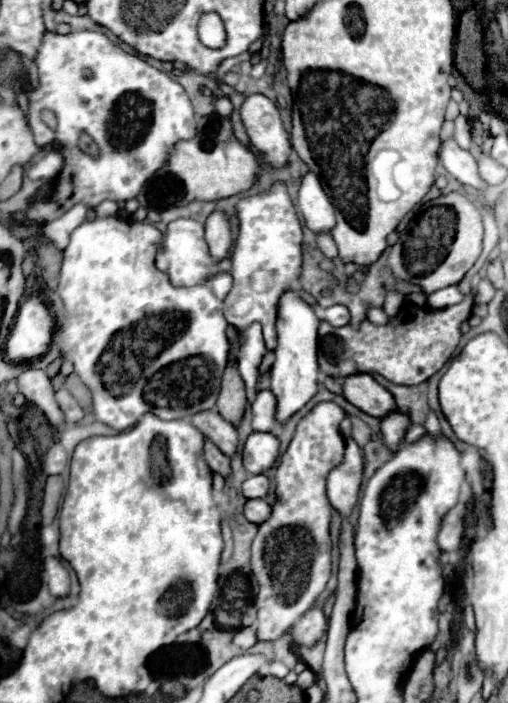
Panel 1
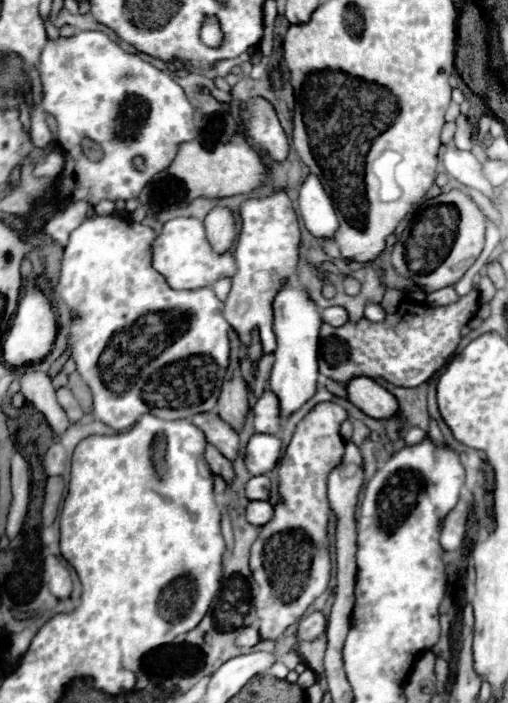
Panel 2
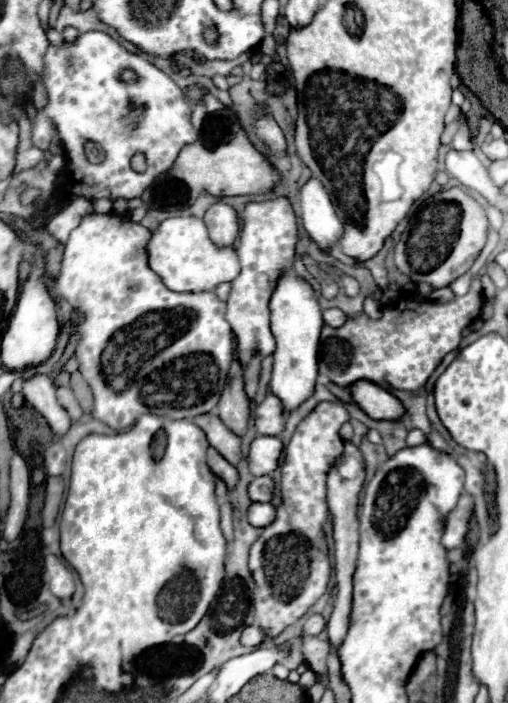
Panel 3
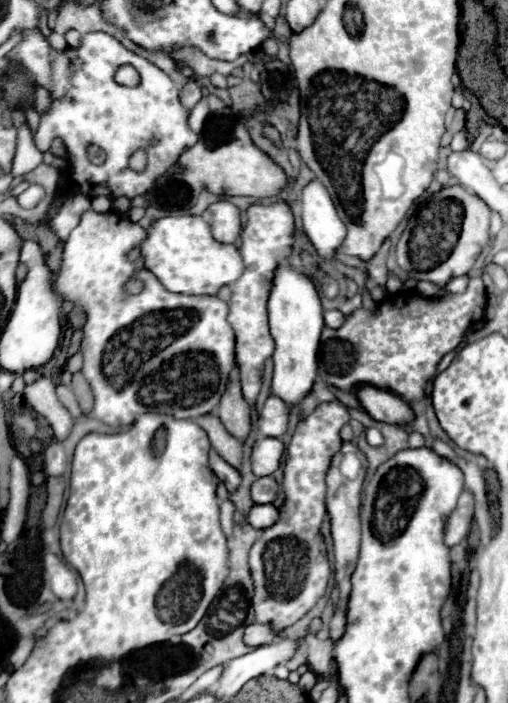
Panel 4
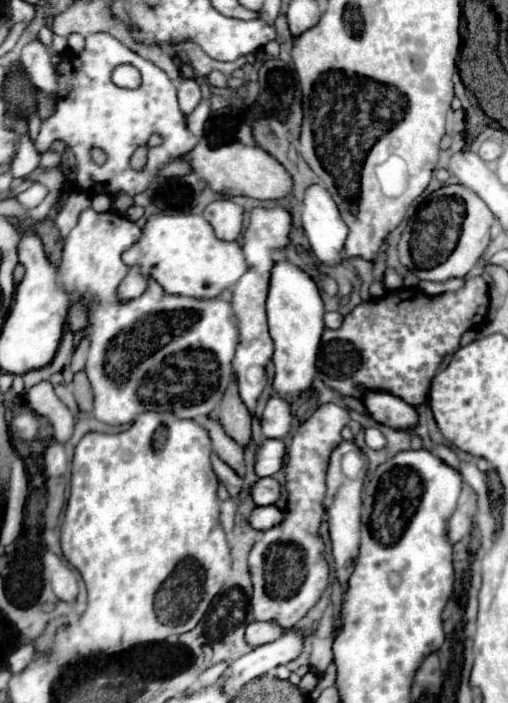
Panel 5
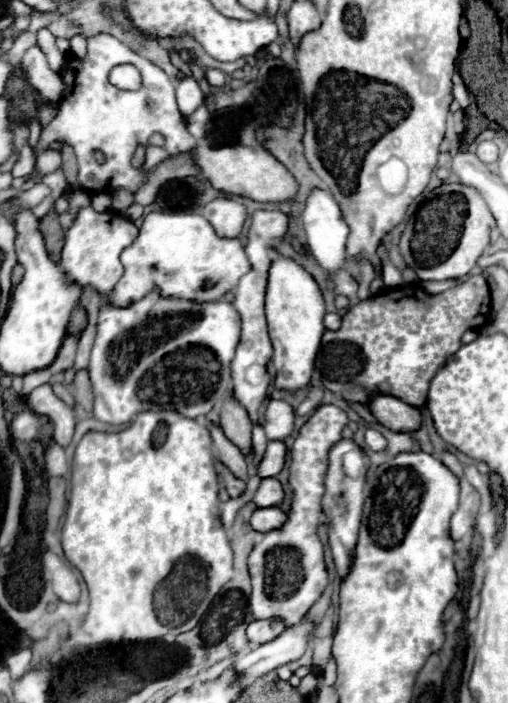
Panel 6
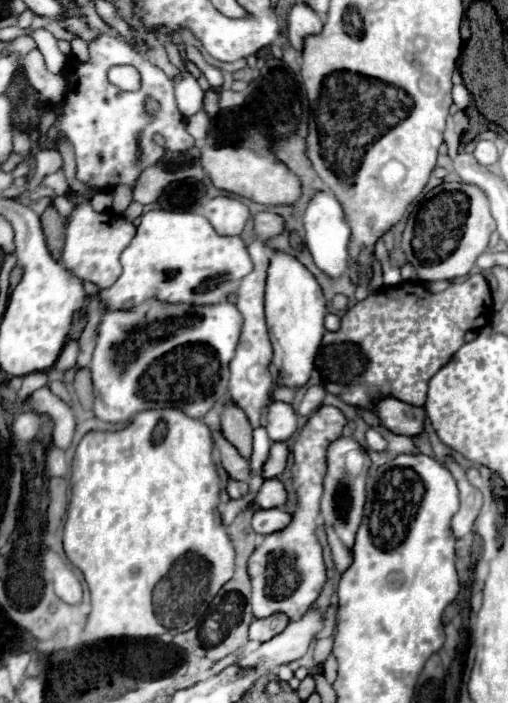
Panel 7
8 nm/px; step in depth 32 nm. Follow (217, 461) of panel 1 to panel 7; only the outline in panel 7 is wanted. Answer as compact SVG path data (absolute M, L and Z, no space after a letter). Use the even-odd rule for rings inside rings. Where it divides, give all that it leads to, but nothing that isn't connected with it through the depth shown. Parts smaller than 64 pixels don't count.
M228 476L226 490L228 490L230 498L240 498L242 494L246 494L246 490L248 490L248 484L246 484L246 482L238 482L238 480L232 480L232 478Z

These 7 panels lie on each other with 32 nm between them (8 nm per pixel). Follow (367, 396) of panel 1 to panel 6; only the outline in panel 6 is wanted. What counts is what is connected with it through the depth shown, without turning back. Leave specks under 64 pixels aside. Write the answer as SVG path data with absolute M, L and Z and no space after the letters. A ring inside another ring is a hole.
M372 396L368 408L382 426L394 432L414 432L420 428L420 410L396 396Z

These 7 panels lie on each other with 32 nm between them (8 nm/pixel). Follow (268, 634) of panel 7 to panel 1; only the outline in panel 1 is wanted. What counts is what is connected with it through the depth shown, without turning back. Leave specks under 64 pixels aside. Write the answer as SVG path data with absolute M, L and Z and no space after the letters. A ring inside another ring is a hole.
M240 628L240 630L236 630L232 642L234 642L238 648L248 650L248 648L252 648L252 646L256 644L256 632L254 632L252 628Z

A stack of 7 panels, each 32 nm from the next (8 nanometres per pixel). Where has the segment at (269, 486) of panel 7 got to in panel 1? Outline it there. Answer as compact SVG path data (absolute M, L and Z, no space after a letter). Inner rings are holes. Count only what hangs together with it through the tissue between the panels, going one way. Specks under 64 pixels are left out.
M258 474L258 476L250 476L244 480L242 484L242 494L246 498L264 498L266 492L268 492L268 478L264 474Z

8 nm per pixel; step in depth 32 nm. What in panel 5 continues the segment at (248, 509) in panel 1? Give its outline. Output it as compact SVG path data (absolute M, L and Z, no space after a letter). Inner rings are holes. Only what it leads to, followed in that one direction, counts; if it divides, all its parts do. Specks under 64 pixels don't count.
M256 506L248 518L252 528L256 530L270 530L278 522L282 522L282 512L276 506Z

